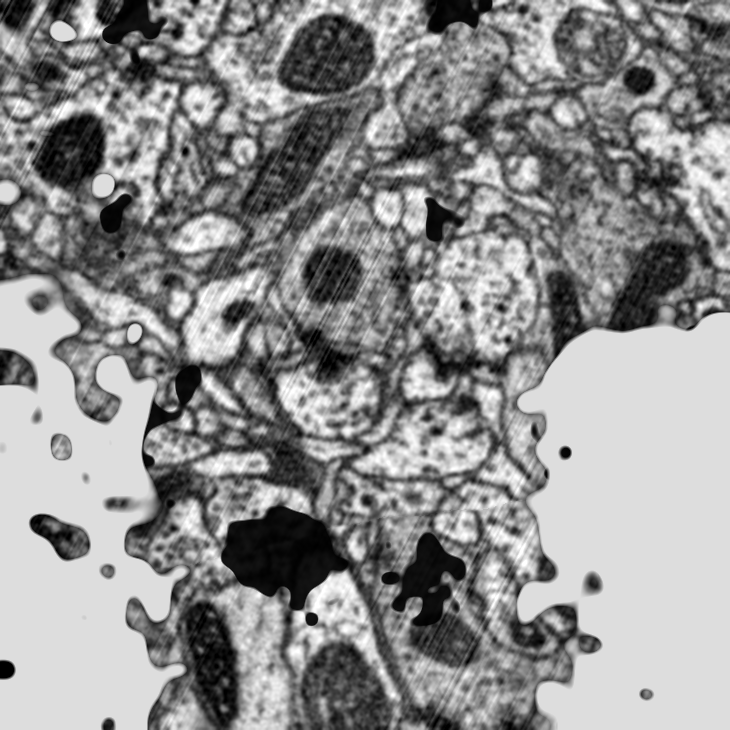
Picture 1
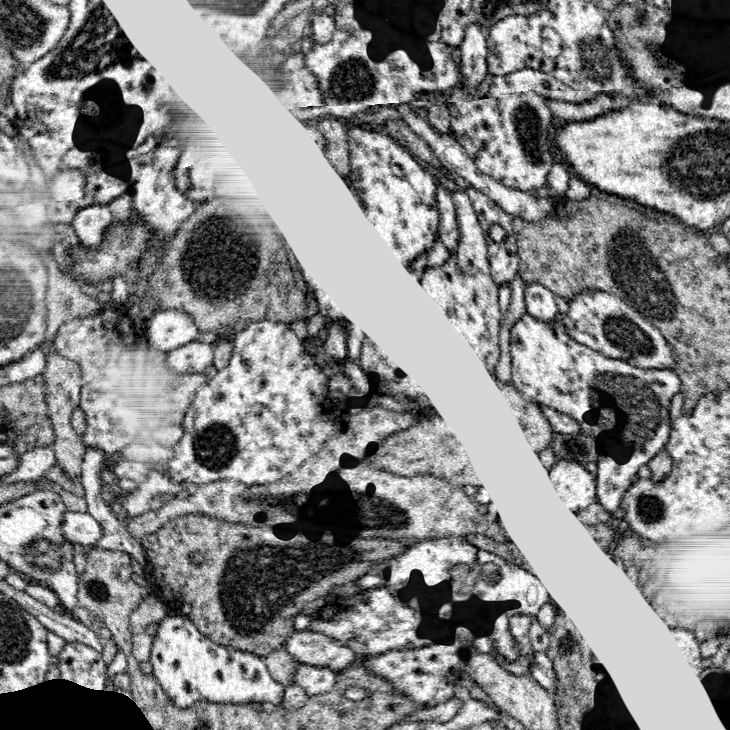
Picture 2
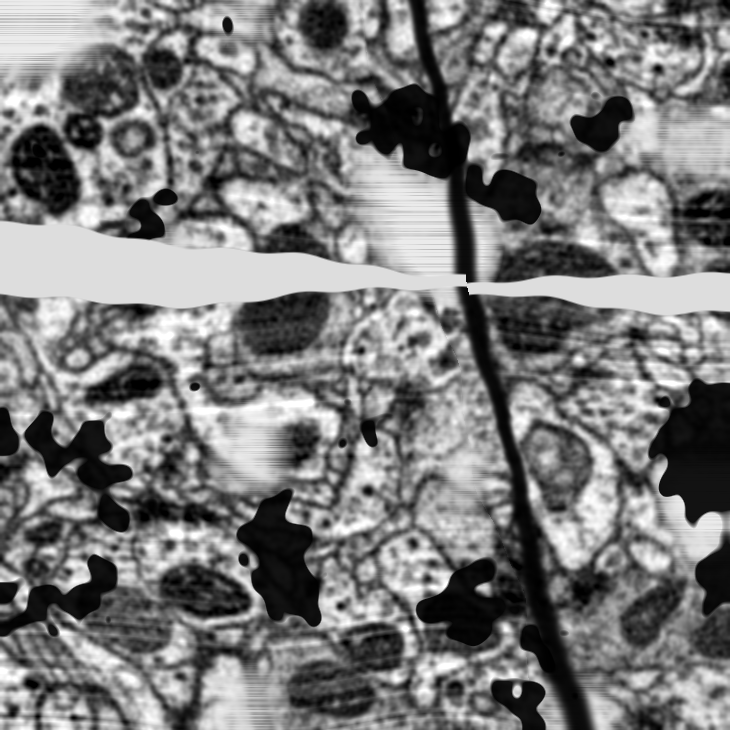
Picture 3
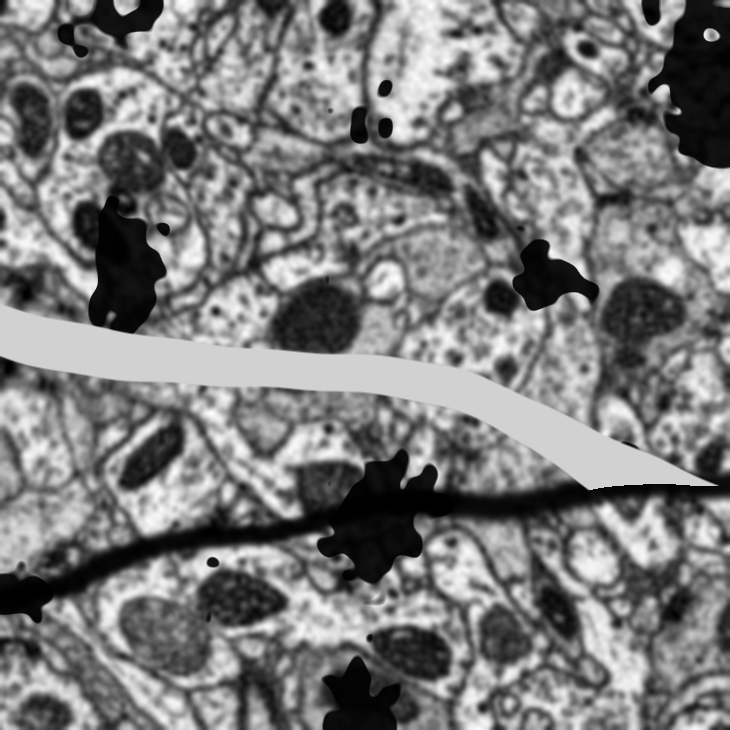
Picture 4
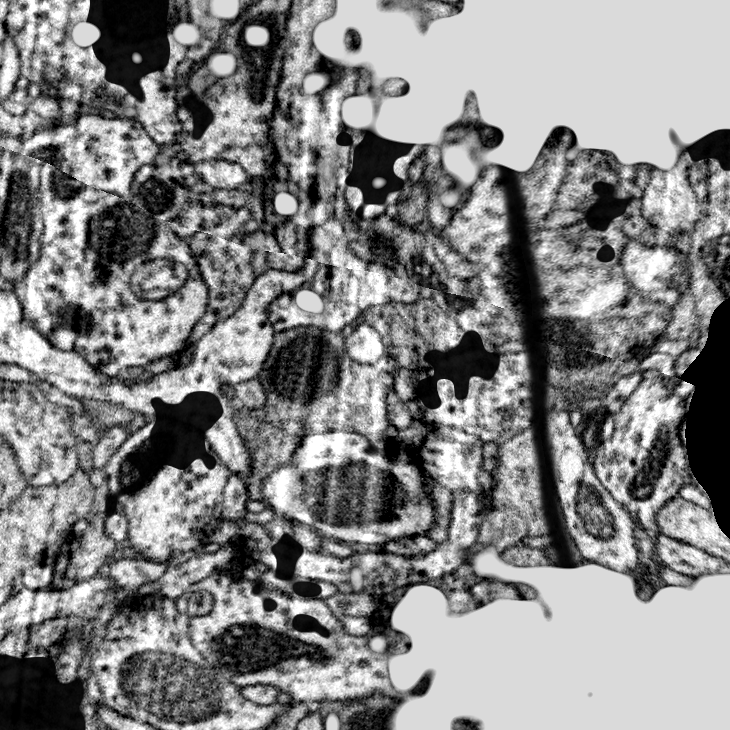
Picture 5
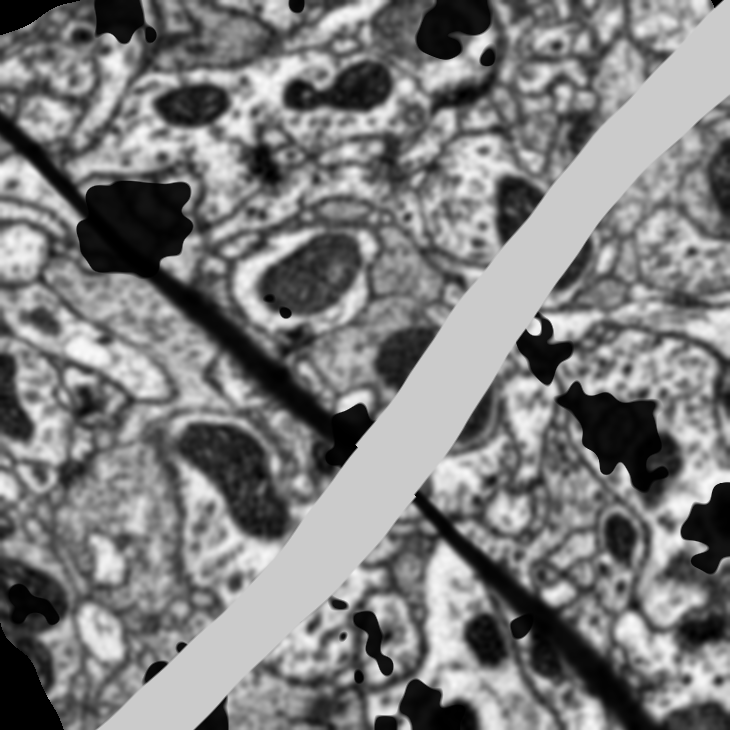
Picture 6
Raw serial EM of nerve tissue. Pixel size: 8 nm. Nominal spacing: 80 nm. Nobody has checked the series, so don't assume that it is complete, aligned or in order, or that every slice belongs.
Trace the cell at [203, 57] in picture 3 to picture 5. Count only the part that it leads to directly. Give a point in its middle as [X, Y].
[221, 175]

